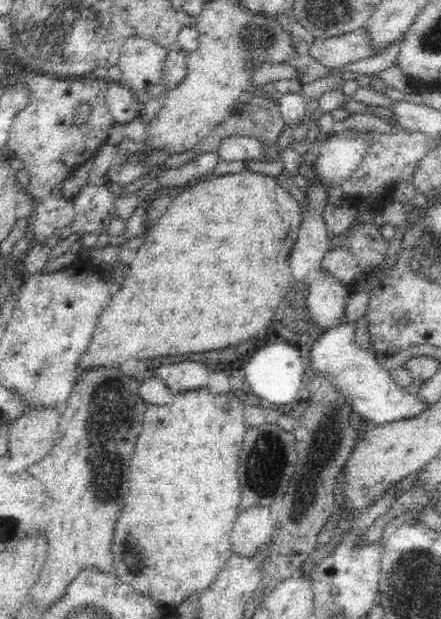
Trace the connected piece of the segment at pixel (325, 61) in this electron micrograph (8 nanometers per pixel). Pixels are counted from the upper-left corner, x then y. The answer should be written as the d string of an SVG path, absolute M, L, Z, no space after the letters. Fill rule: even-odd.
M362 27L330 38L314 38L308 52L327 70L336 71L344 68L348 63L376 56L374 47L368 44L370 44L370 35Z

